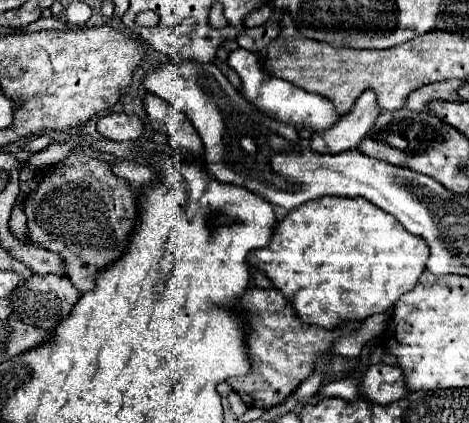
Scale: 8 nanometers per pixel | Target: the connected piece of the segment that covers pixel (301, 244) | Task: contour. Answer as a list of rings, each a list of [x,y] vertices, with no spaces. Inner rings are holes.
[[[321,197],[319,201],[307,201],[307,205],[301,205],[299,209],[293,209],[287,213],[287,217],[283,221],[279,221],[275,225],[275,231],[273,231],[273,237],[269,241],[267,247],[263,249],[255,249],[247,255],[247,263],[255,269],[259,269],[267,279],[271,279],[273,287],[287,299],[287,303],[295,309],[295,315],[307,323],[307,325],[319,325],[323,329],[337,329],[341,323],[345,321],[363,321],[375,313],[385,313],[403,293],[411,291],[419,279],[419,273],[423,273],[425,269],[425,263],[427,263],[427,257],[429,257],[429,249],[427,249],[427,243],[411,233],[407,233],[403,229],[403,225],[399,225],[399,221],[395,221],[395,217],[383,213],[379,207],[371,205],[369,201],[363,201],[363,199],[339,199],[339,197]]]

